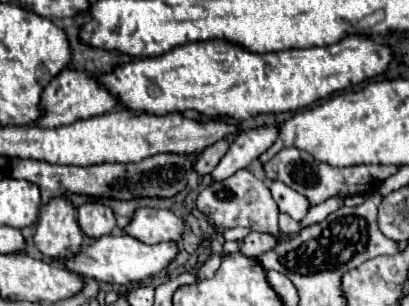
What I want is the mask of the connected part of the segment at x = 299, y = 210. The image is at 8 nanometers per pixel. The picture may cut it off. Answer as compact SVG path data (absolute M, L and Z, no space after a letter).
M274 180L274 182L272 182L270 192L272 192L272 196L274 196L274 200L276 200L280 212L290 214L290 216L292 216L294 220L298 220L298 222L306 216L306 212L308 212L308 208L310 208L310 202L308 202L306 196L302 196L302 194L296 192L296 190L292 190L290 186L286 186L286 184L280 182L280 180Z

